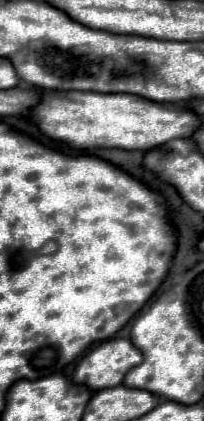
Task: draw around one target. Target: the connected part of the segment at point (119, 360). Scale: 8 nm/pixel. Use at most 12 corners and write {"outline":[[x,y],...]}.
{"outline":[[108,339],[78,363],[72,381],[116,387],[142,363],[130,339]]}

